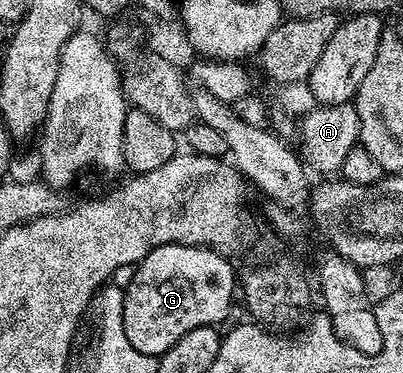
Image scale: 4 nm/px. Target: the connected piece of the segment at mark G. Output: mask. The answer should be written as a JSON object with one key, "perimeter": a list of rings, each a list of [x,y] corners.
{"perimeter":[[[161,245],[153,249],[134,268],[131,284],[126,284],[123,293],[123,328],[129,345],[146,355],[161,356],[185,333],[198,327],[219,325],[231,311],[231,298],[237,295],[237,271],[231,268],[232,260],[211,251],[207,247],[189,245]]]}

